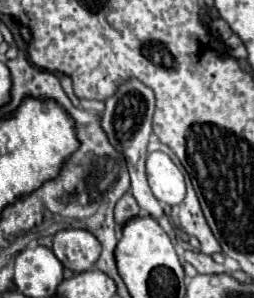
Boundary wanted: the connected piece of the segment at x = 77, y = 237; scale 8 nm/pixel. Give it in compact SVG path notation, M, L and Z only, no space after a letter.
M71 228L61 230L53 236L51 250L65 268L79 274L89 270L97 262L101 254L101 244L89 230Z

